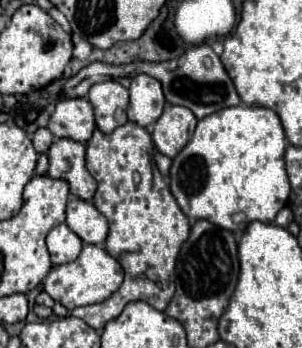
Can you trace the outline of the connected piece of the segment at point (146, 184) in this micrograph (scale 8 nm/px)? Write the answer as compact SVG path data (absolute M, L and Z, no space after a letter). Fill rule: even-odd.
M127 122L111 134L95 130L87 142L87 170L97 180L97 194L93 204L109 222L109 236L105 240L105 250L121 262L125 270L125 280L121 288L105 302L81 306L71 312L71 316L81 318L93 330L103 330L107 322L117 318L127 302L145 300L157 310L165 310L169 304L169 294L173 298L175 286L171 280L159 280L155 270L175 270L177 254L181 244L189 236L189 220L177 206L169 190L155 192L153 188L153 140L151 134ZM139 178L139 186L135 186ZM145 256L145 262L143 262Z

